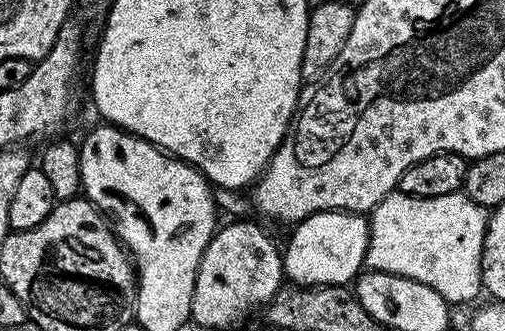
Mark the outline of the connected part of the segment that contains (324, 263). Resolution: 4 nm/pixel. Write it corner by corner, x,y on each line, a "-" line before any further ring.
319,211
291,228
288,248
282,251
285,276
301,287
335,287
340,279
340,231
367,232
368,219
351,211

